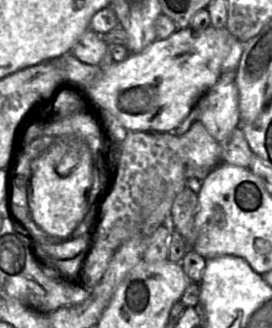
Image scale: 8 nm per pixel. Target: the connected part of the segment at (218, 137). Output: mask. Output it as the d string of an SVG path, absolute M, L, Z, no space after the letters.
M219 80L196 102L191 112L174 130L176 135L185 134L194 122L201 122L209 135L217 142L222 143L232 133L235 127L240 126L241 118L238 107L238 89L234 81Z

